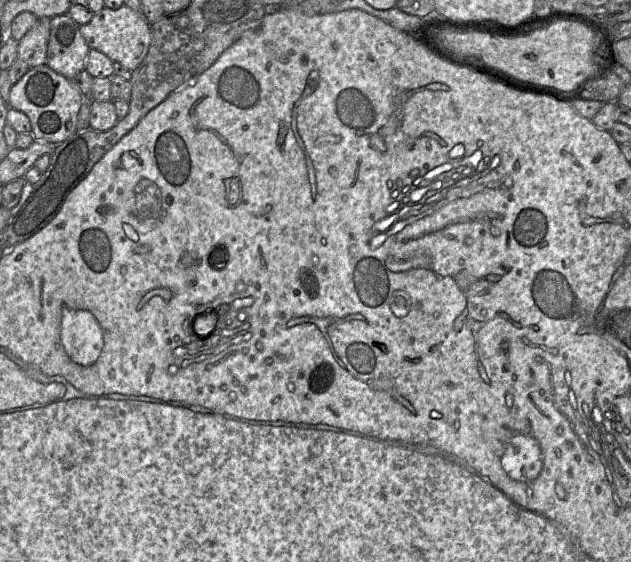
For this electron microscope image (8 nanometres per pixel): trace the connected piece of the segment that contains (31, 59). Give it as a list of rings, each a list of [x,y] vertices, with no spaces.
[[[39,18],[31,30],[18,42],[18,59],[26,62],[30,68],[45,65],[49,35],[50,18]]]

